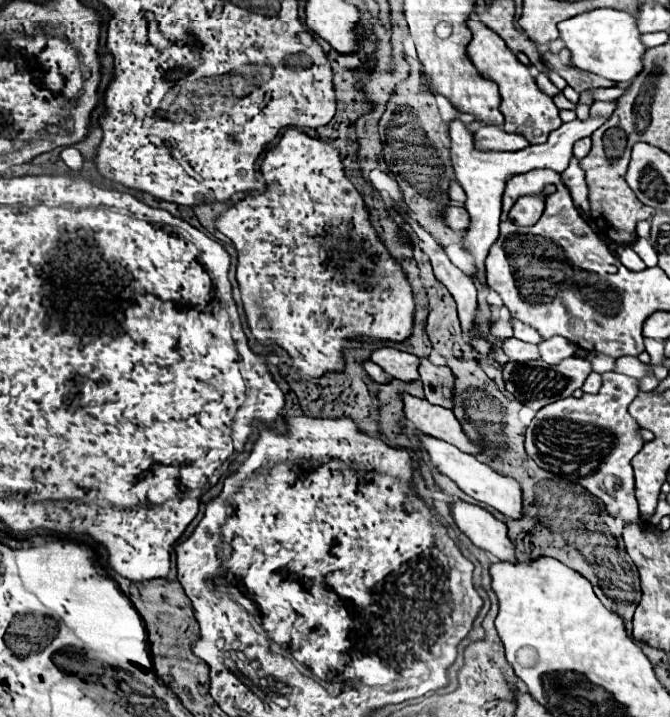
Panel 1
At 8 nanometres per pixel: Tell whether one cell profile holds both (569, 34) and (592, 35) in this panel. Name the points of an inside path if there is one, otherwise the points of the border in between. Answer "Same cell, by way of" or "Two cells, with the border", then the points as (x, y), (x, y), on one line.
Same cell, by way of (580, 35)

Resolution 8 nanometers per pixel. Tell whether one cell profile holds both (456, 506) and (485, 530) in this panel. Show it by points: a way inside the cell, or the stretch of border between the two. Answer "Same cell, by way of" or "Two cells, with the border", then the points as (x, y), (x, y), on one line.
Same cell, by way of (471, 521)

